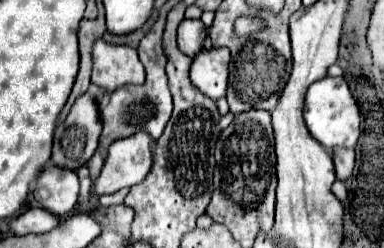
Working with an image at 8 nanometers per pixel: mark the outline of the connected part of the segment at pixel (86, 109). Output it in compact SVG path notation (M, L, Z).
M89 94L79 96L67 120L59 148L53 152L53 164L65 170L77 170L89 162L101 136L101 120L95 100Z

